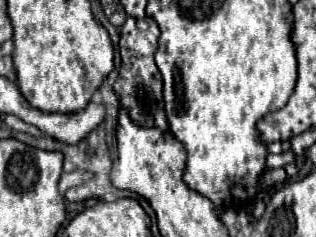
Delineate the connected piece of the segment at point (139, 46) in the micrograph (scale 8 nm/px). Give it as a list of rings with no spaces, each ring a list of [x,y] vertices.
[[[129,16],[121,28],[121,40],[119,40],[121,72],[119,72],[119,80],[115,82],[115,92],[121,96],[121,106],[127,108],[129,116],[137,124],[145,124],[145,128],[157,126],[165,132],[169,126],[163,110],[163,78],[153,60],[153,54],[157,50],[159,28],[153,20],[147,20],[147,22],[149,22],[149,28],[143,32],[137,28],[137,20]]]

